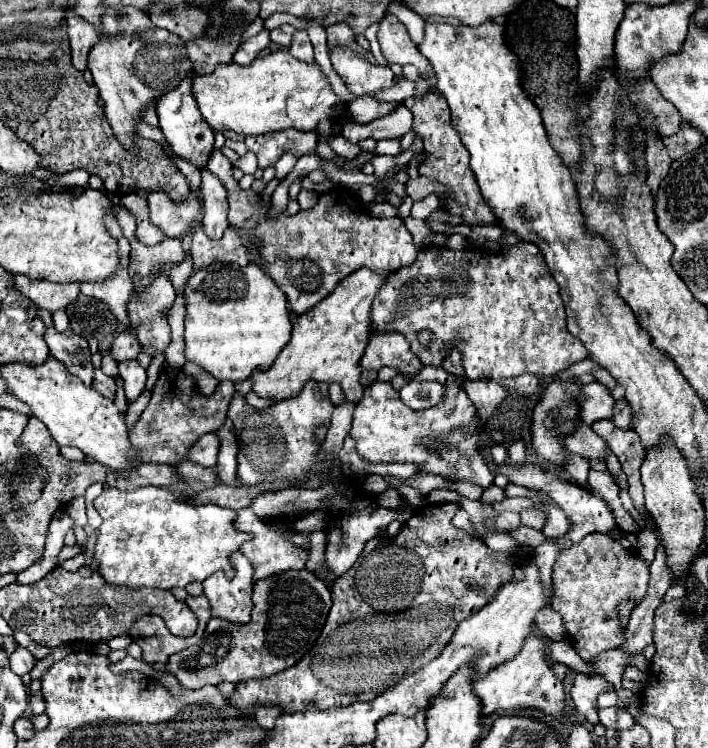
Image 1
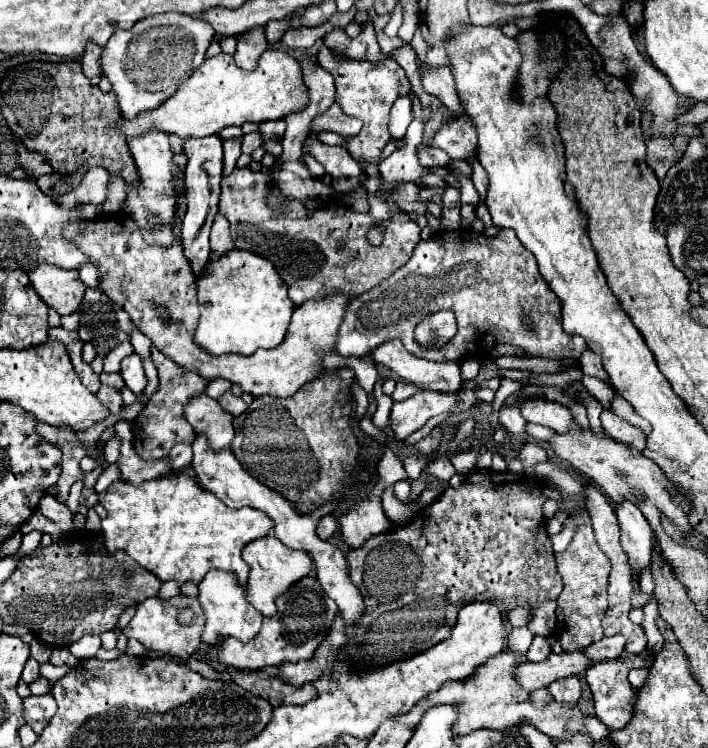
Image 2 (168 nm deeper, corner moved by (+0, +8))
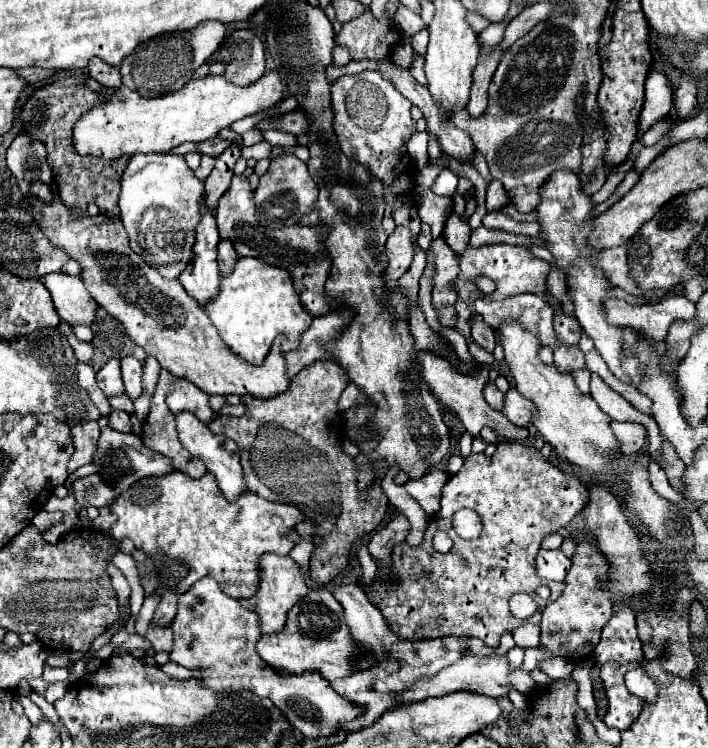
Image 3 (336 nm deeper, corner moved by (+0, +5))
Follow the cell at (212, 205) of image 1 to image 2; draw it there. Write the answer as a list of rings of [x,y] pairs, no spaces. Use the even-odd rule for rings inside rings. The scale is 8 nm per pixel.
[[[218,214],[216,220],[214,220],[214,228],[212,228],[212,234],[210,234],[210,244],[212,244],[212,260],[220,258],[222,254],[226,254],[234,248],[234,242],[230,238],[228,220],[222,214]]]

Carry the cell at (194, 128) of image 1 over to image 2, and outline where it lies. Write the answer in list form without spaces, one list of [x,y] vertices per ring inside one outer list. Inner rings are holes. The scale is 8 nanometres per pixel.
[[[204,136],[200,140],[186,140],[184,154],[188,156],[188,166],[184,170],[184,188],[186,188],[186,200],[188,210],[182,220],[182,234],[180,242],[186,254],[186,260],[190,262],[190,268],[194,276],[200,276],[210,262],[210,228],[214,224],[214,216],[218,212],[218,200],[220,200],[220,180],[222,180],[222,140],[218,136]]]

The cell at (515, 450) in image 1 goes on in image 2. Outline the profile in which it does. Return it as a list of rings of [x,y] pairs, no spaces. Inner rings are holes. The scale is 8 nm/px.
[[[504,404],[504,406],[500,408],[500,424],[502,424],[506,430],[510,430],[512,434],[522,434],[522,432],[524,432],[524,426],[526,426],[526,420],[522,418],[518,406]]]

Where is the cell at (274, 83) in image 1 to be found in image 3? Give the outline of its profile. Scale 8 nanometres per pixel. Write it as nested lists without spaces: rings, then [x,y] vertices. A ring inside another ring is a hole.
[[[276,69],[246,87],[236,87],[226,75],[202,75],[176,93],[150,99],[140,97],[128,87],[120,87],[106,103],[82,115],[74,125],[74,149],[80,155],[96,155],[102,159],[116,159],[118,155],[134,155],[138,151],[168,153],[186,141],[200,143],[212,139],[230,123],[276,107],[286,95],[286,85]]]

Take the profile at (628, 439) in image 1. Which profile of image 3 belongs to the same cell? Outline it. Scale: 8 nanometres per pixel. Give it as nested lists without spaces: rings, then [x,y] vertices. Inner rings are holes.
[[[612,421],[610,423],[614,435],[618,437],[618,441],[622,441],[622,451],[626,455],[634,455],[638,449],[642,449],[642,445],[646,443],[646,429],[642,425],[636,423],[620,423],[620,421]]]

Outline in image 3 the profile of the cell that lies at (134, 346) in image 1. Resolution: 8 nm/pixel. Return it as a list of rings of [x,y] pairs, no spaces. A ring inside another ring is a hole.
[[[110,359],[96,375],[98,387],[110,397],[110,395],[120,395],[124,393],[122,377],[120,377],[120,359]]]

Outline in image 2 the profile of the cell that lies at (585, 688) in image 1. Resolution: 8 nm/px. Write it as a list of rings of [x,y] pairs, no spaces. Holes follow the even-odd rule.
[[[642,652],[642,654],[628,654],[624,660],[606,660],[602,664],[594,664],[592,668],[586,670],[584,678],[590,684],[590,690],[594,694],[594,706],[596,706],[596,716],[612,730],[620,730],[624,728],[636,714],[636,698],[638,698],[638,690],[632,688],[632,684],[628,682],[628,672],[632,668],[648,668],[654,662],[654,656],[650,652]]]

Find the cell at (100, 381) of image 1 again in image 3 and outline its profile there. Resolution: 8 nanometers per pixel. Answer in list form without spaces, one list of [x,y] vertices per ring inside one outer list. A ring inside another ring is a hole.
[[[112,409],[112,413],[108,415],[108,421],[110,421],[110,427],[116,429],[116,431],[122,431],[122,433],[132,431],[132,423],[130,423],[130,417],[126,415],[126,411]]]

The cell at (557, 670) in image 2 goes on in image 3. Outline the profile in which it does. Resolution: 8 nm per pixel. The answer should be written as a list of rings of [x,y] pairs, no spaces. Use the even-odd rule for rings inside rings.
[[[468,653],[464,655],[458,663],[442,669],[438,675],[430,677],[430,679],[418,679],[404,695],[402,699],[406,703],[414,703],[414,701],[422,701],[422,699],[428,699],[428,697],[438,697],[438,695],[446,695],[446,693],[452,693],[452,691],[480,691],[484,695],[490,695],[490,697],[508,697],[508,693],[512,689],[520,691],[522,695],[530,695],[532,689],[534,689],[534,681],[532,681],[532,675],[530,671],[524,671],[524,669],[510,669],[508,665],[508,659],[504,655],[490,655],[490,657],[480,657],[480,655],[474,655],[474,653]]]

